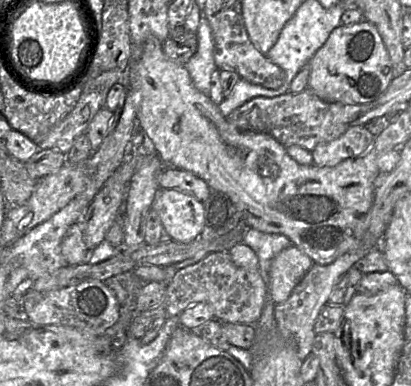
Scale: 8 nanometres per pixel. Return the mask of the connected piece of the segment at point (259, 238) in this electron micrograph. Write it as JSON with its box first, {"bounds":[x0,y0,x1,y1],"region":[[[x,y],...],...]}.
{"bounds":[243,229,293,286],"region":[[[247,229],[243,243],[251,248],[259,260],[259,271],[268,286],[269,270],[272,260],[284,249],[293,245],[291,240],[282,234],[272,234]]]}

